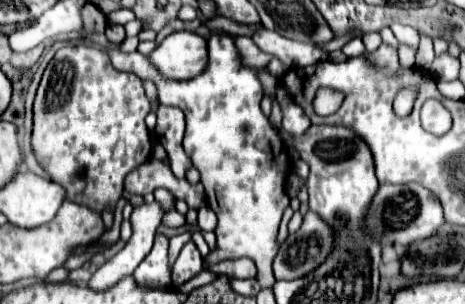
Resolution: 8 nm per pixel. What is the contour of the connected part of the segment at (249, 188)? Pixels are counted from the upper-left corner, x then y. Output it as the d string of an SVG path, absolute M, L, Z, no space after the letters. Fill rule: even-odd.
M104 34L92 36L100 46L108 46L111 64L117 70L134 72L142 80L152 80L158 88L160 104L178 106L186 114L184 150L192 158L206 188L206 204L216 212L218 250L206 256L206 262L234 260L248 256L258 266L258 282L268 288L276 282L272 274L272 260L278 252L276 236L284 208L290 204L284 194L286 180L286 152L278 132L260 110L264 88L260 82L260 68L242 64L234 40L228 34L212 34L208 40L208 66L192 80L164 80L140 52L120 52ZM240 134L240 154L238 154Z

